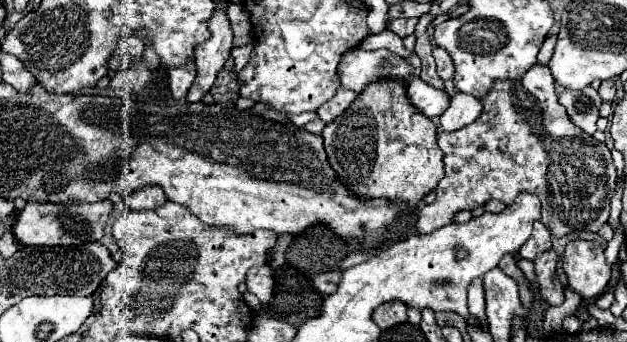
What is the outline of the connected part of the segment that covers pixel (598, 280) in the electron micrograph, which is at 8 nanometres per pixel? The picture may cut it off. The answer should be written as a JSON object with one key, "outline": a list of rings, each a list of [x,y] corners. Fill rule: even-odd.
{"outline":[[[571,240],[565,248],[563,270],[567,274],[567,288],[577,292],[581,300],[599,298],[611,278],[611,266],[605,260],[603,246],[589,240]]]}

